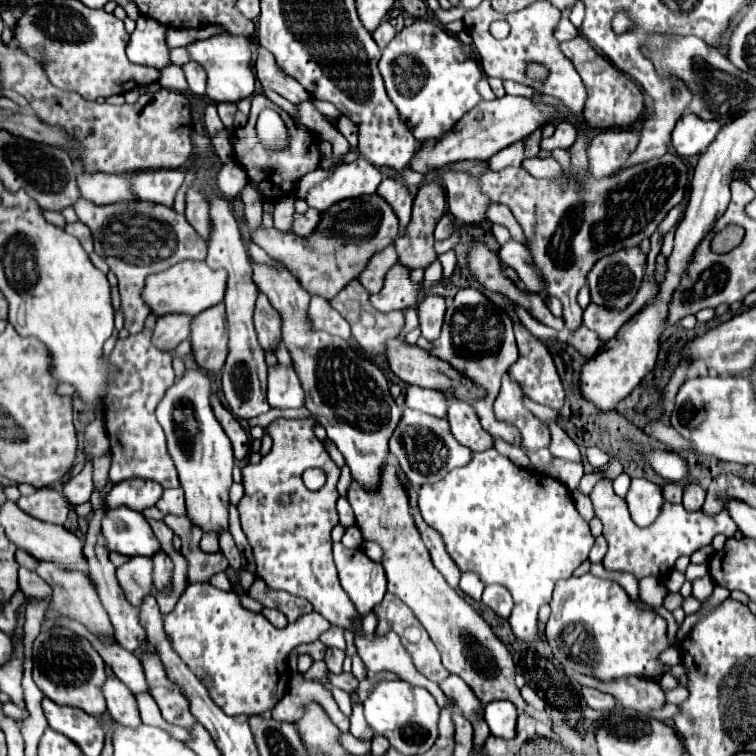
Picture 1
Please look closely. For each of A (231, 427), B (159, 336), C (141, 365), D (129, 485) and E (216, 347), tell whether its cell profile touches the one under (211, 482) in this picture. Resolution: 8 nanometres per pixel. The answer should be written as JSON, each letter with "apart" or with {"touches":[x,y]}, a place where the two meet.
{"A":{"touches":[222,429]},"B":"apart","C":{"touches":[165,435]},"D":"apart","E":{"touches":[202,369]}}

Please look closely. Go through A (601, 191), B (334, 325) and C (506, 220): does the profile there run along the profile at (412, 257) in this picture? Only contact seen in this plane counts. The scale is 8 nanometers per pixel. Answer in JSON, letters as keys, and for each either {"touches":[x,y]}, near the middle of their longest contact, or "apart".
{"A":{"touches":[445,197]},"B":"apart","C":"apart"}

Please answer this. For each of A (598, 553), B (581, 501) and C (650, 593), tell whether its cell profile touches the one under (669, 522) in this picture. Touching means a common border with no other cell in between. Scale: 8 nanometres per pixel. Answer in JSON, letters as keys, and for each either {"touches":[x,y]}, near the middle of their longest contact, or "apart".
{"A":{"touches":[607,546]},"B":{"touches":[592,505]},"C":{"touches":[650,576]}}

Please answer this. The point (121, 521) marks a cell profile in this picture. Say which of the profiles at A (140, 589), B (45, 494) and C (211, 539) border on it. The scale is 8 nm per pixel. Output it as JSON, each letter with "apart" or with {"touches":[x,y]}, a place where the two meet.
{"A":{"touches":[140,555]},"B":"apart","C":"apart"}

